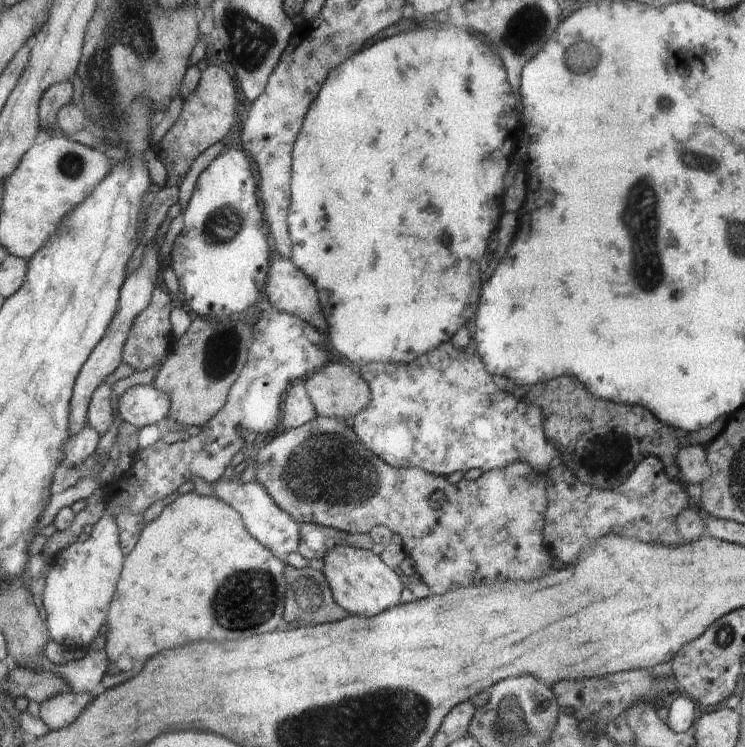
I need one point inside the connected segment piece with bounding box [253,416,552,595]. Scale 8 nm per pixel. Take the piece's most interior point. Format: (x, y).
(489, 530)

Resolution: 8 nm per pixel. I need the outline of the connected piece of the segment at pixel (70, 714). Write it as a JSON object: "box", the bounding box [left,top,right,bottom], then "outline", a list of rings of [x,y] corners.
{"box":[40,692,93,731],"outline":[[[62,692],[40,705],[40,717],[52,731],[68,728],[93,699],[91,694]]]}

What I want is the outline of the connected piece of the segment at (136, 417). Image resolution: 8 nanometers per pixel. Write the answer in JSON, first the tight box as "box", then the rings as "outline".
{"box":[116,384,169,429],"outline":[[[150,384],[127,389],[117,398],[116,410],[124,422],[141,429],[162,422],[169,407],[168,394]]]}

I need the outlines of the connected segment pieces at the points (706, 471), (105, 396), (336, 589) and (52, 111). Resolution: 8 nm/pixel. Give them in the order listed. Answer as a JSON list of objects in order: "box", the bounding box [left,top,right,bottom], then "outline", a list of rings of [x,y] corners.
[{"box":[677,445,711,484],"outline":[[[700,445],[682,447],[677,454],[681,477],[688,484],[701,484],[711,475],[706,448]]]},{"box":[87,362,135,436],"outline":[[[122,362],[92,393],[90,406],[88,407],[87,425],[94,428],[94,432],[98,432],[98,436],[104,436],[110,428],[110,424],[114,422],[112,420],[112,396],[110,396],[112,394],[112,384],[120,378],[129,377],[134,372],[135,370],[132,370],[128,364]]]},{"box":[323,545,402,619],"outline":[[[348,545],[336,546],[326,552],[323,562],[323,573],[331,586],[331,592],[340,608],[347,609],[349,614],[369,619],[381,613],[385,614],[398,604],[402,582],[396,576],[396,572],[390,570],[384,561],[372,551]]]},{"box":[41,82,72,137],"outline":[[[64,82],[64,84],[55,84],[48,90],[42,99],[41,106],[41,130],[42,137],[50,130],[56,130],[59,127],[58,115],[64,110],[68,104],[72,104],[72,82]]]}]

